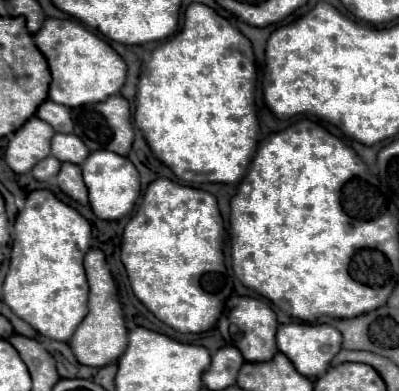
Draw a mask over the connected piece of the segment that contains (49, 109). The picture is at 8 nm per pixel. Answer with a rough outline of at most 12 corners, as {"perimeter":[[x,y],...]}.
{"perimeter":[[43,102],[37,118],[53,126],[55,132],[71,134],[69,108],[57,102]]}

